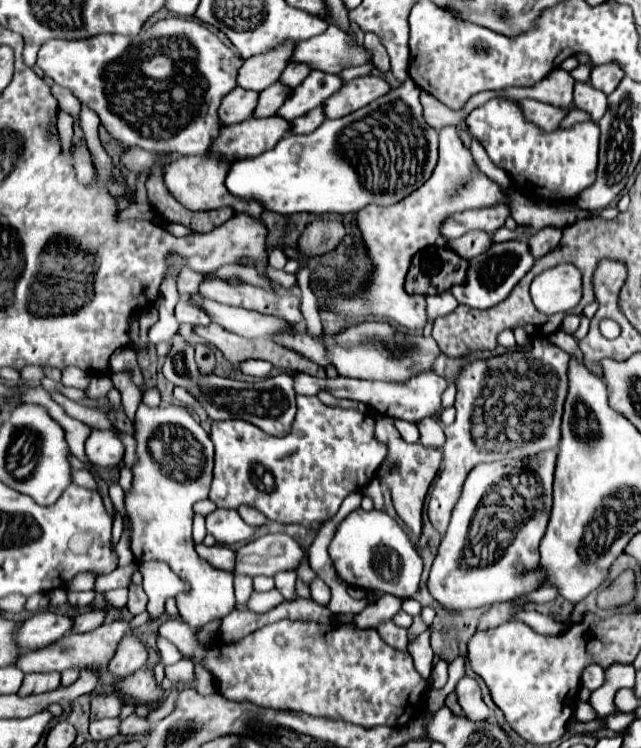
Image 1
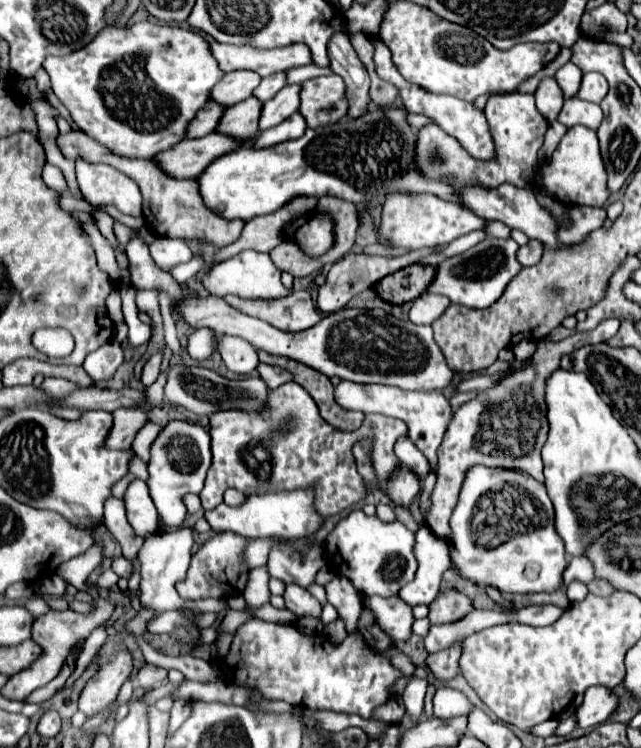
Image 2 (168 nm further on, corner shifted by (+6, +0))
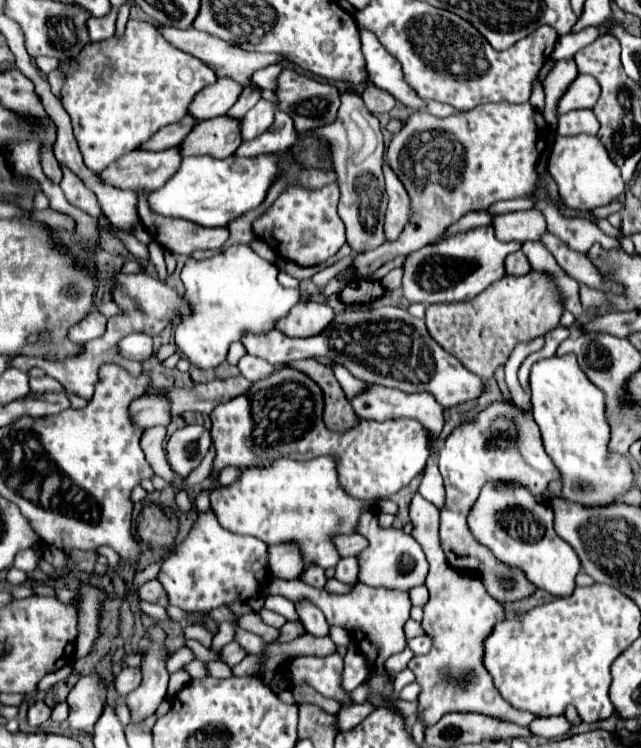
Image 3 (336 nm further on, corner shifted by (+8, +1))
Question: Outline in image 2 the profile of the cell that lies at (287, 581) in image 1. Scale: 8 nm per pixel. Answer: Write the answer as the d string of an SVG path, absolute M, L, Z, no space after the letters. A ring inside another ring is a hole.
M287 585L283 599L287 609L293 611L297 617L321 617L319 601L307 589L299 589L299 585Z

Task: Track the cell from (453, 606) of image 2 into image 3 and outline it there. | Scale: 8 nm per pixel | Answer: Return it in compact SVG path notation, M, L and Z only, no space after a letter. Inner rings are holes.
M419 492L413 496L409 506L411 522L415 524L413 538L421 544L427 562L427 588L429 602L423 606L423 630L433 636L433 648L425 656L413 656L409 670L415 674L423 692L419 696L419 714L425 724L435 724L445 712L465 710L465 712L483 712L489 716L499 716L503 720L515 722L519 726L529 726L537 714L517 710L509 706L493 686L491 676L481 664L483 658L483 640L489 636L497 620L505 618L505 612L497 600L493 600L479 578L463 578L455 568L449 568L445 554L439 546L439 508L433 508Z

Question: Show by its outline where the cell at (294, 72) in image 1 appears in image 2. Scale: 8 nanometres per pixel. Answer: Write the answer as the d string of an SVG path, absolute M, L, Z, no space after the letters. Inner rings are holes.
M275 73L271 77L265 77L257 89L253 91L253 97L257 97L261 103L269 101L281 87L285 87L285 73Z

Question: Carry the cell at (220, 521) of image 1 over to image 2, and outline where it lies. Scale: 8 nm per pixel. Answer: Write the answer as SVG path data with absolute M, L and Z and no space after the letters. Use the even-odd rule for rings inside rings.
M295 489L295 491L279 491L279 493L265 493L265 495L247 495L243 505L229 507L225 503L217 505L211 511L205 511L205 517L213 531L231 529L235 533L243 533L243 537L259 539L259 537L307 537L313 535L323 527L325 517L315 511L313 505L315 489Z

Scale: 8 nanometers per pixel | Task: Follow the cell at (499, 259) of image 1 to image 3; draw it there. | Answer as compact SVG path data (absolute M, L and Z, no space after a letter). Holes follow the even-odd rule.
M491 226L473 228L455 234L439 244L423 246L405 262L403 294L409 302L437 304L437 302L465 302L473 300L493 282L505 276L505 256L521 248L521 242L501 242L495 238Z

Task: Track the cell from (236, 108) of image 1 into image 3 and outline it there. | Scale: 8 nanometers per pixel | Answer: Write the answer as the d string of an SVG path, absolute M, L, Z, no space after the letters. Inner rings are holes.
M187 114L183 120L179 120L177 124L169 124L165 128L161 128L149 142L145 142L141 148L145 150L165 150L165 148L173 148L179 146L181 140L185 140L187 132L193 130L193 126L197 124L197 118L193 114Z

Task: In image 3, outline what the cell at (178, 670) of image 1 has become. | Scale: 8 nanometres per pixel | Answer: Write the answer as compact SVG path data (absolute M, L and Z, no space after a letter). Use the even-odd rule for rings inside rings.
M123 668L117 676L115 676L115 690L121 696L127 696L131 690L135 690L141 684L141 668Z

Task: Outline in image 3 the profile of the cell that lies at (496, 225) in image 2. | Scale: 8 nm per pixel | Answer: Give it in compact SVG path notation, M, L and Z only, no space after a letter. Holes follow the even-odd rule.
M525 210L525 212L507 212L493 218L495 236L499 240L539 240L539 236L545 232L545 218L537 210Z

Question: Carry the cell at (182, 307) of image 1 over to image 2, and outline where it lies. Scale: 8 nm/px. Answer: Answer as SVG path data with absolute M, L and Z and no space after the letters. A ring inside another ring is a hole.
M219 337L219 353L227 365L229 371L235 371L239 375L249 375L255 371L255 365L259 363L257 351L251 343L243 341L241 337Z

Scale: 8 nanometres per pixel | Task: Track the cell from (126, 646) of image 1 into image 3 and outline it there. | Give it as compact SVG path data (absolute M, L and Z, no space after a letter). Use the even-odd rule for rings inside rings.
M97 674L83 676L67 696L69 726L73 730L93 732L93 724L101 718L107 698L107 684Z

